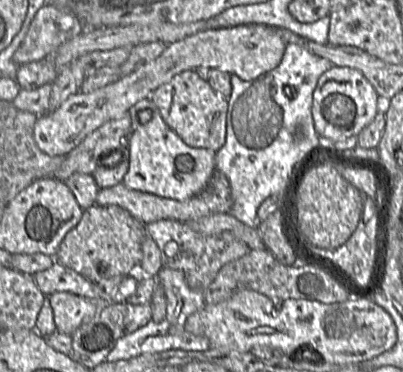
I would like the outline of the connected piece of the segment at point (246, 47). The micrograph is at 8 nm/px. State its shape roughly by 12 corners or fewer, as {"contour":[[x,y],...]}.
{"contour":[[262,24],[209,29],[138,70],[39,115],[34,140],[65,156],[89,133],[198,67],[251,81],[287,44]]}

